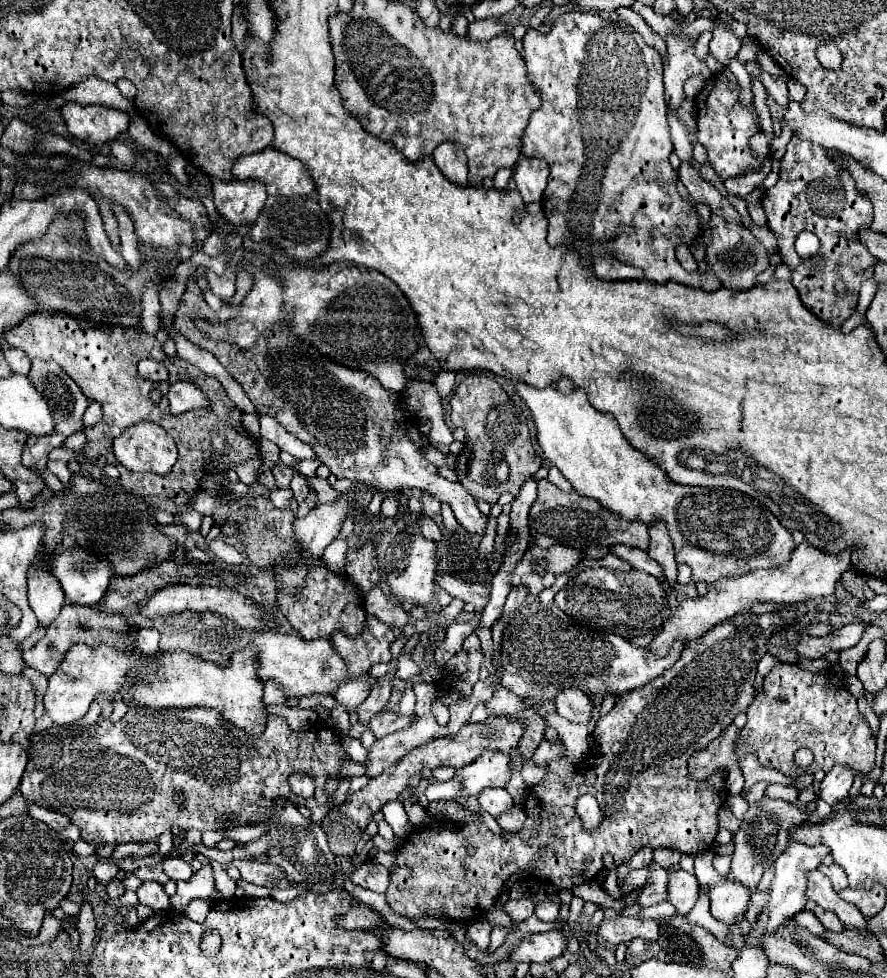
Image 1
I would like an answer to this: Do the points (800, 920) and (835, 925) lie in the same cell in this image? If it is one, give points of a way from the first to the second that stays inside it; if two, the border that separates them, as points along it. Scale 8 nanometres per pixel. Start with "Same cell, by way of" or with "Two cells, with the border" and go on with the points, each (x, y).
Two cells, with the border (813, 912), (813, 914), (815, 914), (815, 916), (819, 919), (819, 922), (821, 922), (821, 924), (826, 928), (826, 930)

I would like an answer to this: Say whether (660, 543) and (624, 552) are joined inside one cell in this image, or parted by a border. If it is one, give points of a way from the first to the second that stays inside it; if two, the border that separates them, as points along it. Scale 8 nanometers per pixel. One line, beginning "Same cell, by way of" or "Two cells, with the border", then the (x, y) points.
Two cells, with the border (647, 551), (647, 554), (653, 560), (656, 560), (661, 565), (661, 568), (663, 568), (664, 579), (667, 579), (668, 582), (667, 586)

